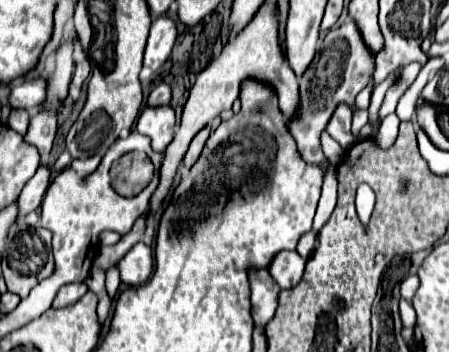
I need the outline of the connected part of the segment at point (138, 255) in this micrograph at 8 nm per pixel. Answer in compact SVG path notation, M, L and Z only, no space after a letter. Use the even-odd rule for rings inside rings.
M137 242L119 262L121 280L129 286L145 284L153 272L153 248L145 242Z

